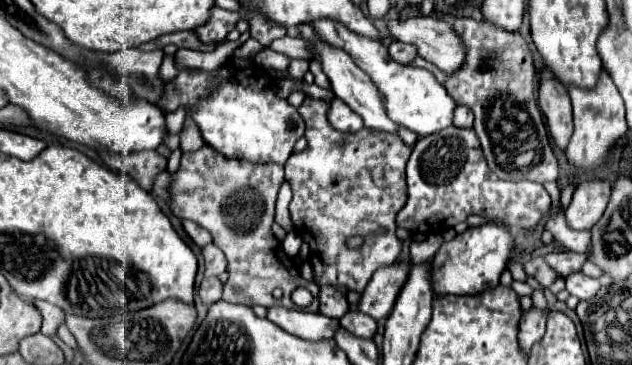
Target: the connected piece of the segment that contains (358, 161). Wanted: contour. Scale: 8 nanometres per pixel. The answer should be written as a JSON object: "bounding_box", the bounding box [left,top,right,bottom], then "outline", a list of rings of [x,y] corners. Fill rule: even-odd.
{"bounding_box":[285,97,411,293],"outline":[[[305,97],[299,107],[299,115],[303,117],[307,129],[307,149],[303,153],[291,155],[285,165],[285,179],[293,187],[293,199],[289,205],[291,221],[295,225],[295,233],[305,239],[311,247],[311,265],[315,271],[317,285],[339,285],[351,291],[363,293],[371,275],[381,265],[391,265],[397,261],[401,253],[401,241],[395,235],[395,215],[403,209],[407,201],[407,185],[405,185],[405,163],[411,155],[411,147],[405,145],[393,133],[375,133],[375,129],[363,127],[359,133],[341,133],[333,129],[327,121],[329,103],[323,99]],[[361,235],[365,243],[359,249],[349,249],[345,239]]]}

